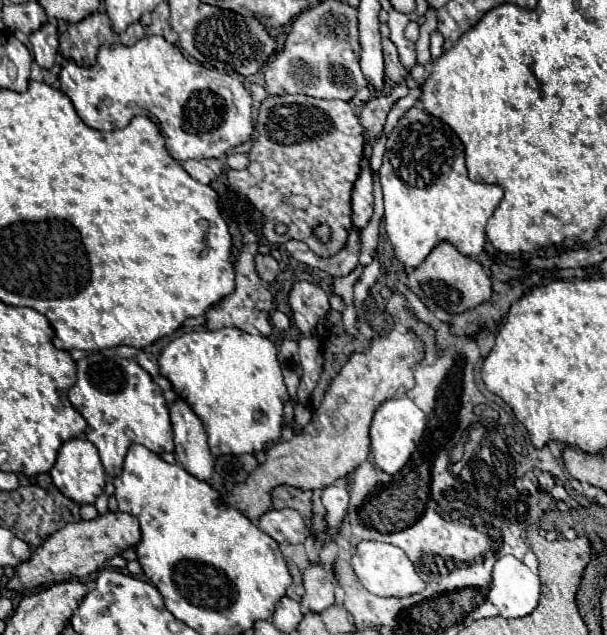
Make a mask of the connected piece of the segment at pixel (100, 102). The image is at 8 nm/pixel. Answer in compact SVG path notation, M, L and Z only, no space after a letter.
M145 36L131 48L101 46L93 66L81 68L75 62L69 62L61 70L59 82L61 82L61 92L65 92L71 98L77 116L89 128L109 132L109 130L125 128L135 116L147 116L159 124L161 132L165 134L167 152L179 162L219 158L233 146L239 146L245 140L249 140L253 132L251 94L243 88L243 84L237 78L231 78L229 74L205 70L191 64L175 48L175 44L169 44L163 36Z

